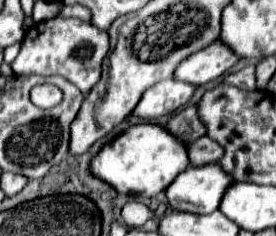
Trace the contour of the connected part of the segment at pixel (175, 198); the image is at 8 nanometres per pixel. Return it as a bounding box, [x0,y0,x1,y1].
[166,164,234,214]

